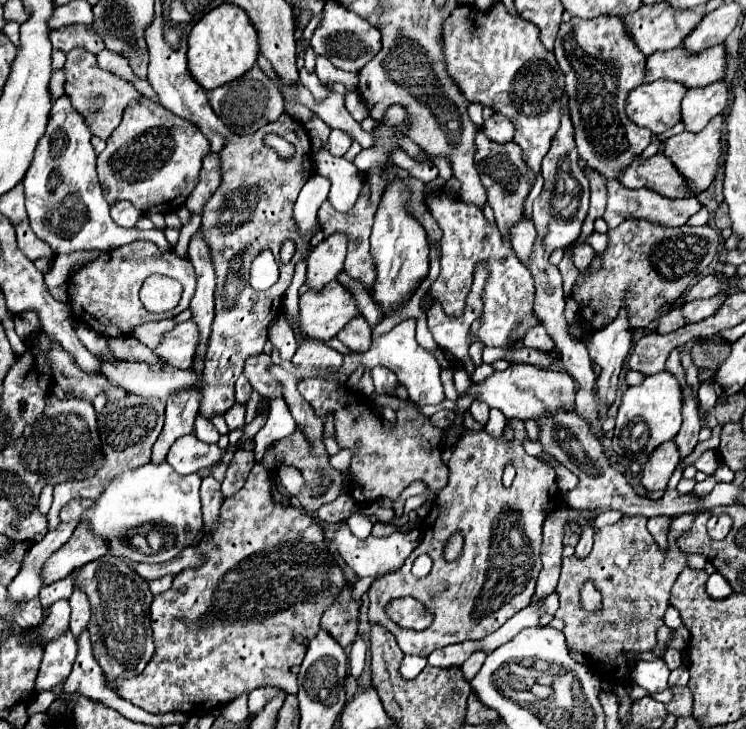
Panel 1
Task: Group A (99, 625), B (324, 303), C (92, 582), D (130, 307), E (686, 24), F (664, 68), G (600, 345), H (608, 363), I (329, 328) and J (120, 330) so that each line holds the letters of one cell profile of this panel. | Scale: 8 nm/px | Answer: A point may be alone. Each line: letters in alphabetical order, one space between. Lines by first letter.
A C
B I
D J
E
F
G H

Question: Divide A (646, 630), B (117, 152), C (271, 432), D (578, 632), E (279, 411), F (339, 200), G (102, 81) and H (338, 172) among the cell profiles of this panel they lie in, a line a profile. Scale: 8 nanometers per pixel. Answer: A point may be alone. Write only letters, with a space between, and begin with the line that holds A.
A D
B
C E
F H
G

